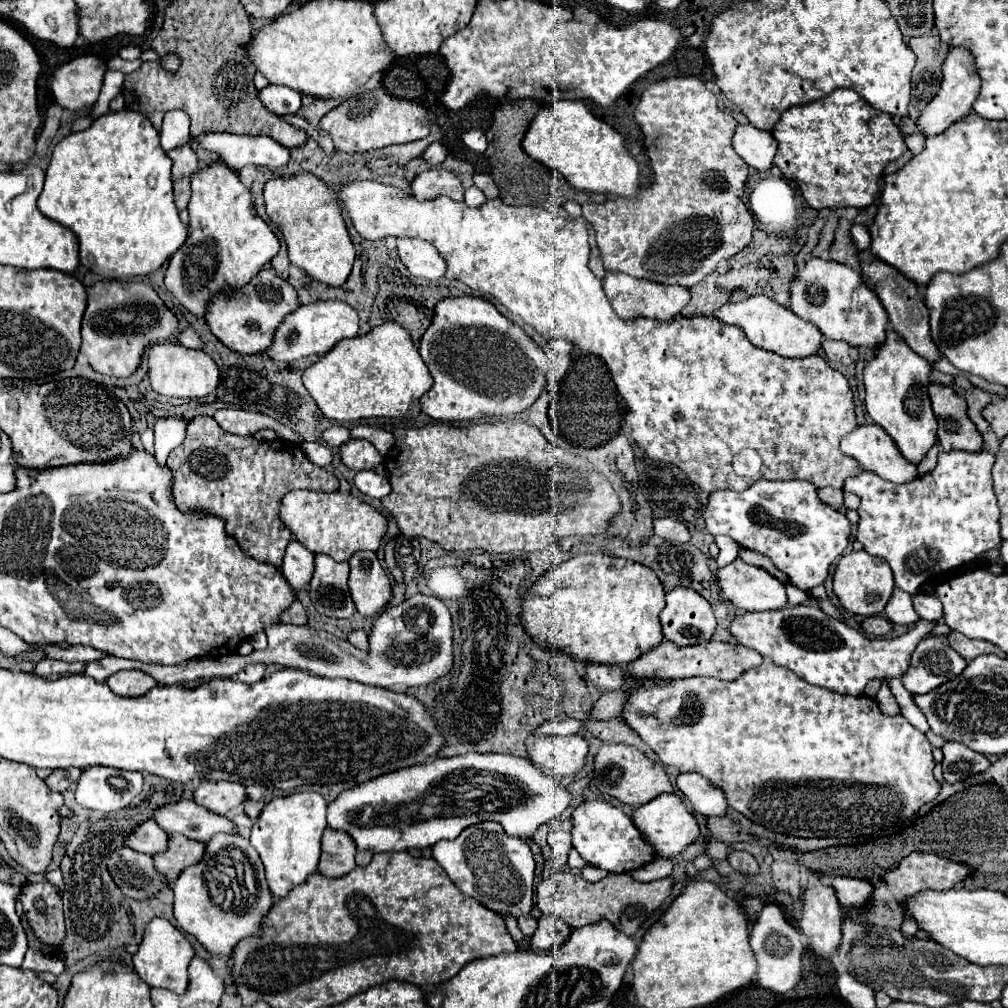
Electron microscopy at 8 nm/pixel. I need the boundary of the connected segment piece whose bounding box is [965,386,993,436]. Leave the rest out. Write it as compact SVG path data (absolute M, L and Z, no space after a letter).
M971 386L967 392L965 392L965 400L967 400L967 404L969 404L969 418L975 422L975 426L979 428L979 432L983 434L983 436L987 436L989 434L989 424L987 424L987 420L983 418L983 408L987 406L987 404L991 404L991 400L993 400L993 394L989 392L989 390L985 390L985 388L979 388L979 386Z

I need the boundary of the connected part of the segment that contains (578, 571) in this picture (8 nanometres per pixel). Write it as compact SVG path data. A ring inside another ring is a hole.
M581 554L547 570L525 596L523 624L537 644L549 644L555 650L569 650L577 660L599 664L629 664L645 650L663 642L659 614L665 608L665 590L657 574L643 564L613 558L607 554Z

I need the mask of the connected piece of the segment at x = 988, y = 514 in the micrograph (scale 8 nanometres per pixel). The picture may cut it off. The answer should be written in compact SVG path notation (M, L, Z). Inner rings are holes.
M951 450L941 452L937 458L937 466L933 472L927 472L923 476L917 476L911 482L905 484L893 484L889 480L881 480L875 476L875 472L861 472L855 478L845 480L845 490L857 494L861 498L859 506L859 524L855 532L855 540L863 544L863 550L885 558L893 570L895 586L903 592L917 592L917 588L929 580L933 574L941 574L945 570L959 568L963 564L969 564L971 560L977 560L981 554L997 548L1001 544L1001 524L999 516L1001 510L997 508L995 492L993 492L993 468L995 456L989 452L963 452L963 450Z

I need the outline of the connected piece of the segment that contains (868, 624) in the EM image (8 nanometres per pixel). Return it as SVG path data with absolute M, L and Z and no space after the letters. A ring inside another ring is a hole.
M873 616L873 618L865 618L861 622L861 628L871 636L871 638L881 638L881 636L887 636L893 628L893 624L881 616Z

